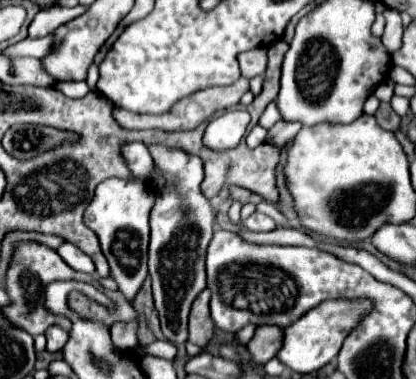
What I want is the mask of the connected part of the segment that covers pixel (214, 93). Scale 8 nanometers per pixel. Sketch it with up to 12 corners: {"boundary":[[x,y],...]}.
{"boundary":[[249,81],[211,87],[165,115],[113,109],[125,129],[195,129],[215,111],[241,101]]}

